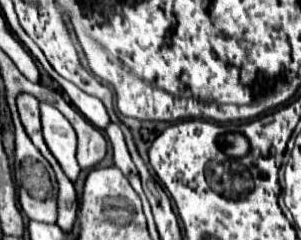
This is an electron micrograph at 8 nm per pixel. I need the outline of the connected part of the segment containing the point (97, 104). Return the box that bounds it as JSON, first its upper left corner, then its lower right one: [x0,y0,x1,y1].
[57,76,111,130]

